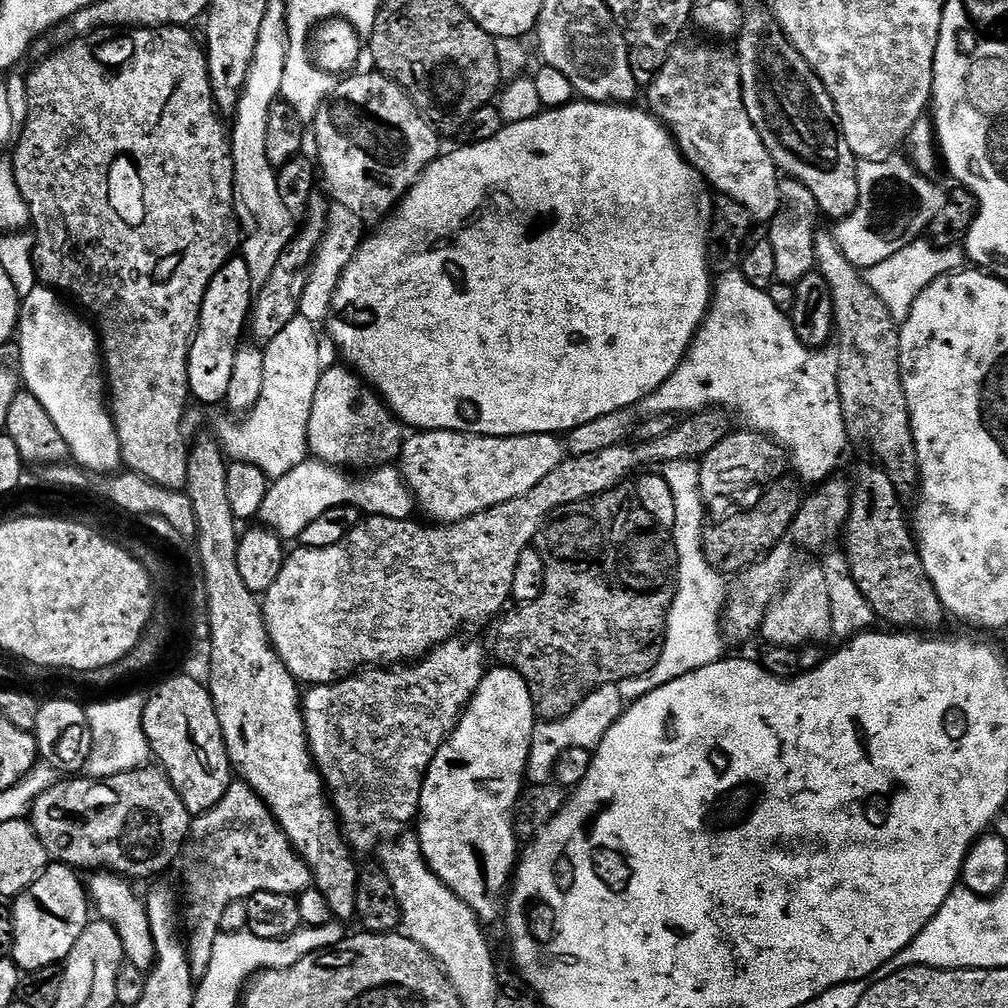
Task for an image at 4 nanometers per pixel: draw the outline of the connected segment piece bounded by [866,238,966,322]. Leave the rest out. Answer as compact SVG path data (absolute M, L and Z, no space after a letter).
M921 238L910 242L910 246L902 246L898 254L890 254L886 262L878 262L878 266L867 269L866 279L868 285L880 295L882 302L886 302L893 318L902 322L910 314L914 302L918 302L918 294L926 290L926 286L950 272L961 271L965 264L966 252L963 247L939 248L931 239Z

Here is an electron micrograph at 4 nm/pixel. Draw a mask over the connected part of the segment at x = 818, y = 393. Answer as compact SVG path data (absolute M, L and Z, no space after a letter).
M735 268L717 277L708 313L674 374L637 404L572 429L566 444L573 456L592 454L623 443L629 437L626 435L632 434L641 420L665 413L684 416L710 407L738 412L747 429L761 432L776 441L787 454L791 469L793 466L801 481L813 484L823 483L831 477L831 471L837 466L846 442L850 440L845 430L841 395L838 394L838 350L830 346L814 349L804 345L795 332L791 317L772 302L765 289L750 283L744 273Z

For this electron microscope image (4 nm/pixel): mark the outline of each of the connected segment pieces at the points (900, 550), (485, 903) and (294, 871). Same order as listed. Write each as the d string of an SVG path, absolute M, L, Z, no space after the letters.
M875 463L864 464L856 472L856 480L851 481L852 505L848 521L842 529L842 551L848 557L850 574L854 582L858 582L858 590L862 590L864 597L870 602L877 617L885 620L885 625L896 630L936 630L946 619L942 602L938 598L938 590L934 590L934 582L926 574L926 566L922 566L920 550L916 542L910 520L904 517L902 498L896 492L894 482L885 474L884 469Z
M495 667L485 671L456 727L434 754L424 776L418 813L418 839L424 861L443 884L450 886L450 890L474 910L481 922L501 919L506 893L514 879L518 863L517 804L526 787L528 755L538 723L536 707L524 679L513 668Z
M234 782L214 807L199 813L193 819L188 831L188 840L184 843L184 851L178 857L179 868L180 876L184 879L182 928L186 933L192 979L196 982L206 977L206 970L210 965L212 940L221 933L220 915L222 910L226 910L226 906L230 906L230 902L247 901L249 896L259 892L297 897L307 888L313 887L312 872L306 866L306 862L296 853L294 846L288 841L260 795L243 782Z

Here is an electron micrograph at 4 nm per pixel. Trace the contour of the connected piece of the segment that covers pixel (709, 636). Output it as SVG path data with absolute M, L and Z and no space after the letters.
M672 460L663 465L662 474L670 491L674 494L674 526L670 530L672 543L676 545L676 596L668 611L668 629L664 632L664 649L654 666L646 674L638 678L626 678L618 685L625 702L631 702L650 694L650 690L658 690L658 686L666 686L666 682L674 682L674 678L682 678L702 666L710 666L718 662L725 655L726 641L722 631L722 613L724 611L724 598L726 595L726 580L721 573L710 566L704 553L704 504L706 497L700 492L700 466L694 460Z

